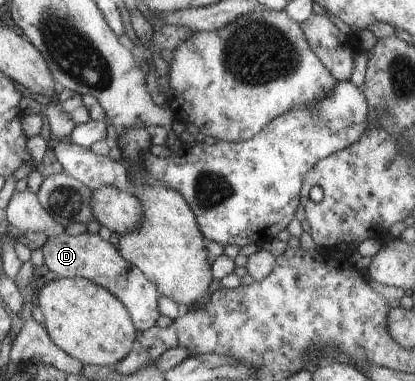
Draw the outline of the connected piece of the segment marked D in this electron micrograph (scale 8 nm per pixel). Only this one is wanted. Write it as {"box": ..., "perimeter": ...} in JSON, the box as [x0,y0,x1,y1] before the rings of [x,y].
{"box":[32,232,159,340],"perimeter":[[[66,232],[59,236],[51,236],[42,246],[44,262],[42,266],[33,268],[32,281],[36,292],[49,282],[63,278],[84,278],[111,291],[129,311],[129,318],[135,327],[135,340],[138,340],[138,332],[153,327],[159,318],[157,300],[159,300],[158,286],[146,277],[138,267],[132,267],[127,259],[123,258],[117,246],[104,240],[97,233],[83,233],[80,235],[68,235]]]}

